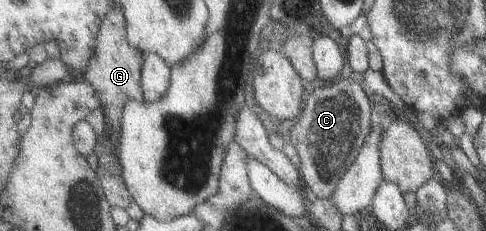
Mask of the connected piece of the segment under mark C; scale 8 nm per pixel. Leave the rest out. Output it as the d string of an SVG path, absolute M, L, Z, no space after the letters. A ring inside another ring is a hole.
M353 79L318 83L313 93L305 97L297 123L289 139L299 154L300 179L311 198L330 198L342 173L354 163L372 127L372 103L367 91Z

